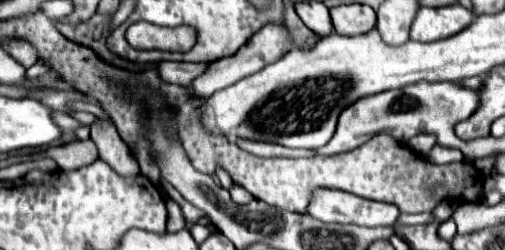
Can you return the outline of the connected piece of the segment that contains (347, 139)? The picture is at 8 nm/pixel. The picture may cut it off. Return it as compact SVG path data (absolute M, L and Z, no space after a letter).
M417 82L411 86L403 86L399 90L385 90L383 94L373 94L367 98L359 98L339 114L339 126L335 136L327 146L315 150L321 156L333 156L341 152L349 152L355 146L365 144L375 134L391 134L397 140L409 140L421 132L431 132L437 136L437 144L457 148L457 136L453 132L455 124L467 120L479 106L477 90L467 90L457 82Z

